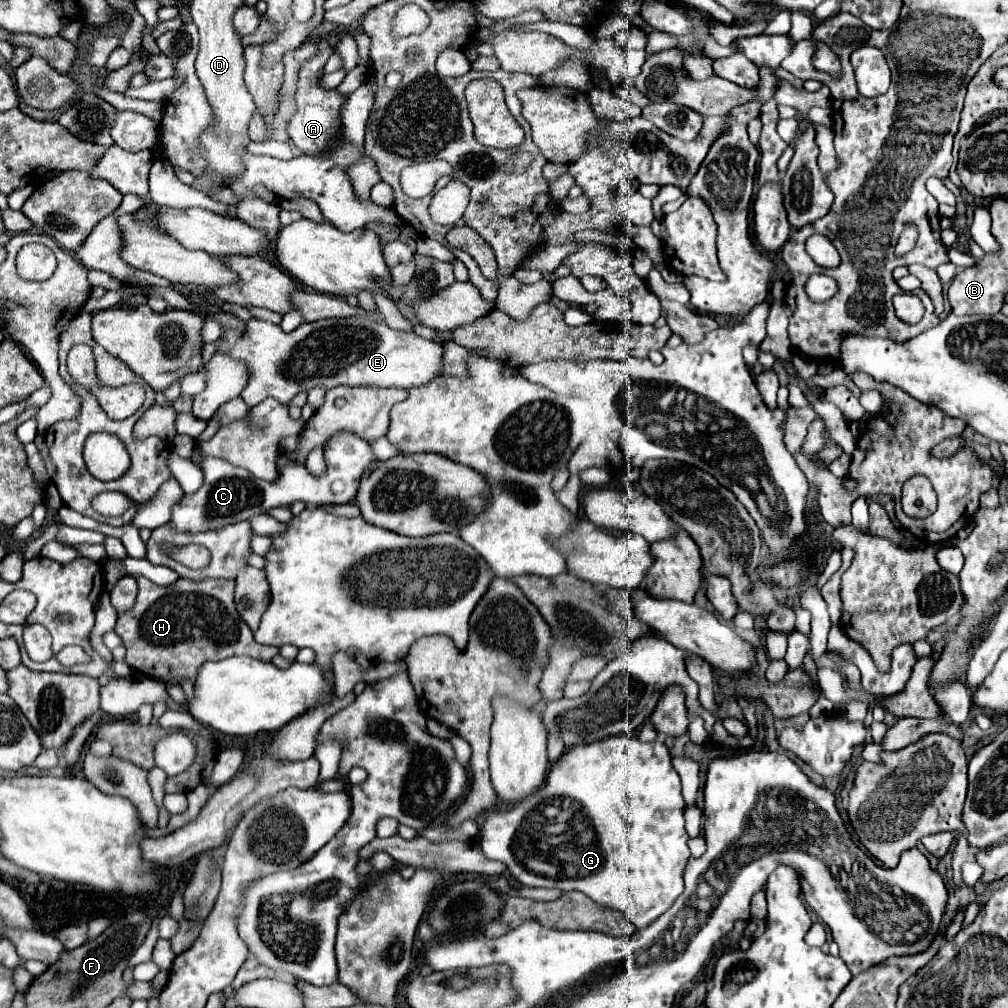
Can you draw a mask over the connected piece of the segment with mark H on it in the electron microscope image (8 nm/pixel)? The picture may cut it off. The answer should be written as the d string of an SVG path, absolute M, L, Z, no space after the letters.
M136 576L136 582L136 604L130 612L118 616L116 634L126 646L126 664L138 674L164 682L180 682L182 678L194 682L194 674L208 660L252 656L270 662L278 654L278 648L258 644L236 612L234 580L192 582L180 578L170 586L158 586L144 576Z

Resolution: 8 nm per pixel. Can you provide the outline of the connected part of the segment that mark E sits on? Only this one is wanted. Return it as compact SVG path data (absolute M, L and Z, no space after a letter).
M226 312L214 318L226 328L218 340L218 352L244 360L250 370L248 386L242 392L242 400L250 408L266 398L288 404L298 392L308 392L314 386L394 386L408 390L442 374L444 348L440 342L420 338L414 332L392 330L388 324L380 324L370 316L304 322L290 334L282 332L276 324L256 318L242 322Z

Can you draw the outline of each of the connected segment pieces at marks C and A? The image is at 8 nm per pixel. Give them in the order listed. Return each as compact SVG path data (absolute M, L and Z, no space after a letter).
M340 432L332 436L332 452L326 450L326 474L322 478L314 478L306 466L290 462L282 468L282 474L276 482L266 482L244 468L232 466L228 460L202 456L198 458L198 466L204 472L204 484L194 494L184 494L178 504L174 504L174 512L170 518L170 528L176 532L206 532L218 530L242 520L248 520L256 514L262 514L270 508L292 504L292 502L312 502L316 506L328 504L348 504L354 502L362 474L376 462L376 456L366 440L350 432Z
M320 40L318 54L314 58L306 60L298 70L298 82L296 82L296 92L294 92L296 114L288 120L286 132L302 154L328 154L332 150L334 138L342 130L340 110L342 110L342 104L346 104L348 96L340 94L336 88L326 90L320 86L320 78L324 74L324 66L326 66L326 60L330 58L330 54L332 54L332 46L324 40Z

